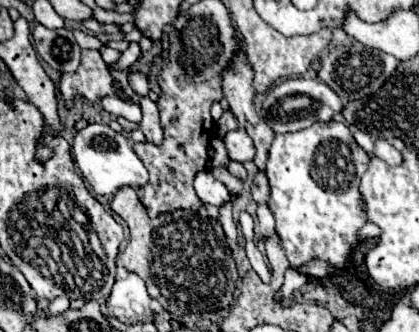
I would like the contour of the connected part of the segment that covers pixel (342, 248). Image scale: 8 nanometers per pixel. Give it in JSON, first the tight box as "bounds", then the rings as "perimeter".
{"bounds":[265,122,369,278],"perimeter":[[[315,122],[305,130],[275,136],[265,170],[271,186],[271,198],[267,204],[277,220],[277,234],[295,270],[315,278],[325,278],[349,264],[349,252],[357,244],[357,230],[365,224],[357,188],[367,164],[369,156],[357,146],[349,128],[341,122]]]}

